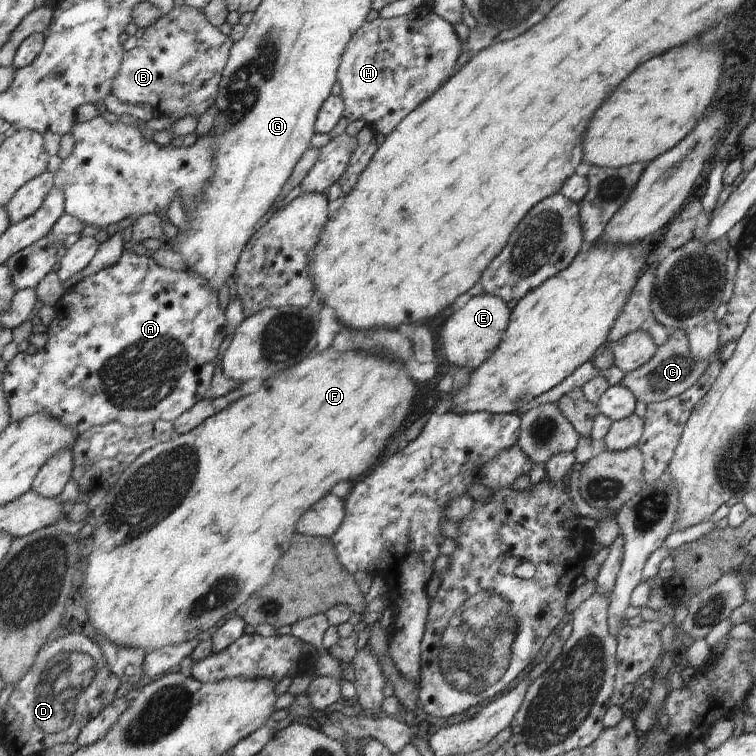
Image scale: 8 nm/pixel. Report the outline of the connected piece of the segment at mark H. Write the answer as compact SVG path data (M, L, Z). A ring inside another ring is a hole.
M426 4L392 21L380 18L374 22L366 20L352 35L340 56L336 76L342 88L340 96L344 101L344 118L350 123L362 120L367 130L372 128L387 137L405 116L456 74L455 66L461 52L461 40L453 26Z

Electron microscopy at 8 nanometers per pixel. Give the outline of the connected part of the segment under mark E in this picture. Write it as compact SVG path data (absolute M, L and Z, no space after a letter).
M486 293L473 296L467 304L455 310L440 330L440 348L453 367L475 371L498 347L510 321L511 311L501 298Z

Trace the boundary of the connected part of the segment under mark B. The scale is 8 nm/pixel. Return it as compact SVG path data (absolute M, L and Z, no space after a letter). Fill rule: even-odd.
M188 5L175 6L168 14L162 15L156 24L144 29L144 35L137 40L136 46L124 51L120 70L112 84L112 92L124 104L148 104L158 115L166 115L172 120L183 116L200 118L208 108L215 104L222 71L228 62L233 40L213 26L203 10Z

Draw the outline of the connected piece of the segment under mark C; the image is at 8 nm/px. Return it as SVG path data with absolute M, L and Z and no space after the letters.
M671 329L669 340L657 348L654 357L636 371L628 372L618 384L628 388L637 402L658 403L688 391L706 371L710 361L696 361L689 350L687 333L683 329Z

